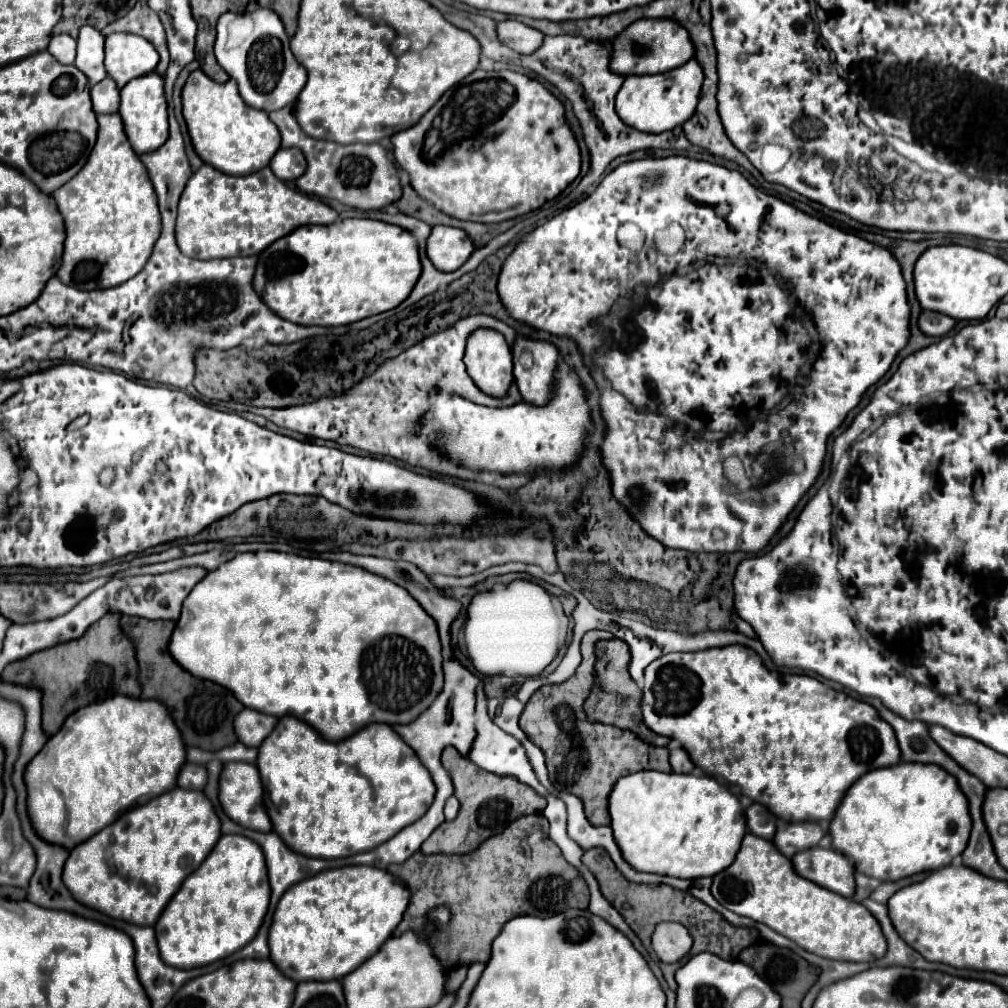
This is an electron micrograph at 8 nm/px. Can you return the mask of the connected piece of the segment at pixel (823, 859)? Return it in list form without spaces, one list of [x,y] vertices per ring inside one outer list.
[[[812,847],[792,857],[796,873],[824,889],[840,893],[842,897],[854,895],[854,867],[842,853],[834,849]]]

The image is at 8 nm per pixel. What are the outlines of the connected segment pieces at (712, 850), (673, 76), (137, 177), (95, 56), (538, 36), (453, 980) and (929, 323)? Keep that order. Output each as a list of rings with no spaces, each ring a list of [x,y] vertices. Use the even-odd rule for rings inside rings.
[[[638,771],[634,775],[626,775],[618,779],[610,791],[608,813],[618,849],[632,869],[678,879],[714,877],[722,869],[730,867],[740,849],[740,841],[746,835],[746,823],[742,817],[744,809],[740,807],[738,797],[726,785],[720,785],[708,775],[698,777],[660,771]]]
[[[694,59],[660,75],[630,75],[624,79],[622,89],[616,95],[616,113],[632,129],[646,133],[670,131],[678,125],[684,125],[694,115],[702,79],[702,69],[698,63],[694,63]]]
[[[118,113],[98,115],[98,141],[82,171],[52,195],[66,223],[66,243],[58,277],[76,289],[106,289],[138,275],[160,237],[158,199],[140,157],[128,143]]]
[[[86,25],[78,35],[78,53],[74,65],[88,77],[90,85],[96,85],[106,77],[104,69],[104,37],[98,29]]]
[[[514,19],[498,23],[498,37],[502,37],[502,41],[506,41],[506,45],[510,45],[514,51],[518,51],[522,55],[534,53],[544,41],[544,33],[540,33],[520,21],[514,21]]]
[[[458,967],[458,969],[454,969],[454,971],[450,973],[450,977],[448,977],[448,981],[446,981],[446,987],[444,987],[444,995],[454,993],[454,991],[460,989],[460,985],[462,985],[462,981],[464,981],[464,977],[466,977],[466,971],[468,971],[468,967]]]
[[[922,311],[920,319],[918,319],[918,325],[920,325],[920,329],[926,335],[942,337],[942,335],[946,335],[956,325],[956,321],[952,317],[948,317],[948,315],[936,313],[936,311]]]

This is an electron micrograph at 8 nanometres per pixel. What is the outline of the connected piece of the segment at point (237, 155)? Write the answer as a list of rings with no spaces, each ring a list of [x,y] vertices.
[[[200,69],[192,71],[182,91],[182,105],[182,115],[196,153],[204,163],[216,167],[218,171],[230,175],[250,175],[268,167],[270,159],[280,149],[278,127],[270,121],[268,113],[244,103],[234,79],[218,85]]]

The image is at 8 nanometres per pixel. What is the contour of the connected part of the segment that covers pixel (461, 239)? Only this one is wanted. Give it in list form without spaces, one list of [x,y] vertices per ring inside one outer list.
[[[446,225],[432,227],[426,253],[436,269],[454,271],[462,267],[472,251],[474,245],[472,239],[466,235],[466,231],[456,227],[446,227]]]

